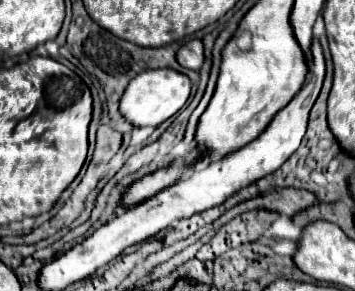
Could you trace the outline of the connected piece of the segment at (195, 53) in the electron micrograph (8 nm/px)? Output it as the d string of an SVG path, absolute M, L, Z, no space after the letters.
M192 38L190 42L186 42L186 44L178 50L176 60L178 60L184 68L188 68L188 70L200 70L202 62L204 62L204 44L202 44L202 40Z

